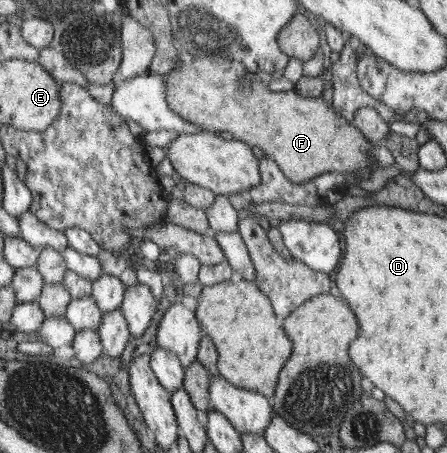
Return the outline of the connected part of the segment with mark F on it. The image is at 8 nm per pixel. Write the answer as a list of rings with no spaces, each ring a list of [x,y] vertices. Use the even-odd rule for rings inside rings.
[[[209,53],[206,58],[196,58],[193,57],[191,64],[189,66],[185,66],[185,62],[178,60],[176,64],[176,68],[172,68],[168,74],[163,75],[166,78],[166,83],[168,84],[168,102],[170,107],[176,113],[179,113],[183,118],[187,119],[189,122],[195,123],[199,125],[202,130],[209,130],[211,132],[221,133],[221,132],[231,132],[235,139],[238,141],[243,141],[247,143],[250,147],[257,146],[262,149],[265,155],[273,156],[277,161],[277,164],[280,166],[280,169],[284,172],[285,178],[291,182],[291,184],[303,184],[306,182],[310,182],[321,174],[325,174],[325,172],[341,172],[345,176],[349,174],[356,174],[356,172],[360,172],[360,170],[366,170],[368,166],[370,166],[370,162],[373,157],[368,155],[373,149],[373,146],[370,146],[370,142],[368,138],[353,124],[353,122],[349,122],[345,117],[342,117],[333,107],[332,104],[323,99],[322,95],[318,97],[304,97],[300,95],[294,89],[291,89],[287,92],[281,91],[271,91],[268,85],[265,82],[257,81],[257,80],[248,80],[246,78],[246,74],[251,73],[246,70],[246,66],[242,62],[237,62],[236,60],[230,60],[228,57],[220,56],[218,53]]]

